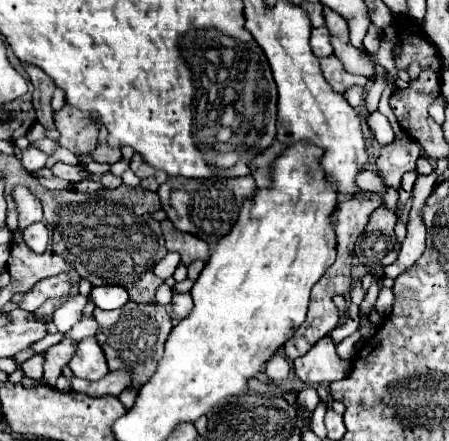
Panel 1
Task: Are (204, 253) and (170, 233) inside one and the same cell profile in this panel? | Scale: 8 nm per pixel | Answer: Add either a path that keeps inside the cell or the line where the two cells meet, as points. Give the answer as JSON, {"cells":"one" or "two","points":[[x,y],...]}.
{"cells":"one","points":[[186,246]]}

